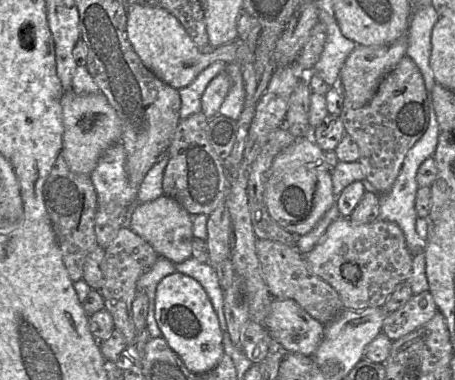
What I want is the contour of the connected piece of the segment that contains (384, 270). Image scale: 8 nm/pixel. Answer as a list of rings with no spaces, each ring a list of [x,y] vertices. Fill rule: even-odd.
[[[342,216],[328,226],[318,244],[304,257],[309,269],[338,293],[343,310],[382,308],[395,287],[408,279],[413,258],[396,223],[379,219],[368,224],[356,224]],[[348,262],[356,264],[361,271],[361,278],[355,283],[342,277],[341,267]]]

